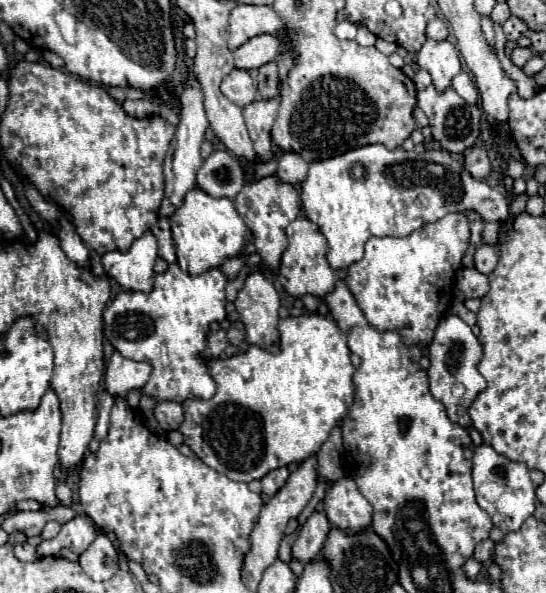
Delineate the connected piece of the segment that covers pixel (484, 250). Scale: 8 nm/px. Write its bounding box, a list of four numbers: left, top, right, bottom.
[475,244,499,274]

